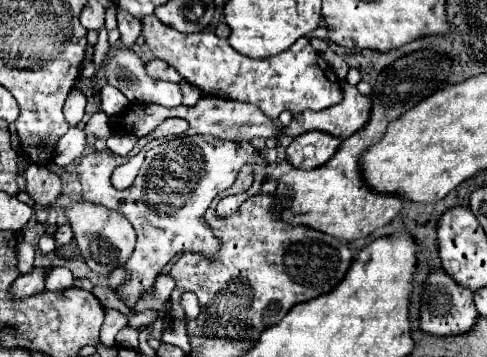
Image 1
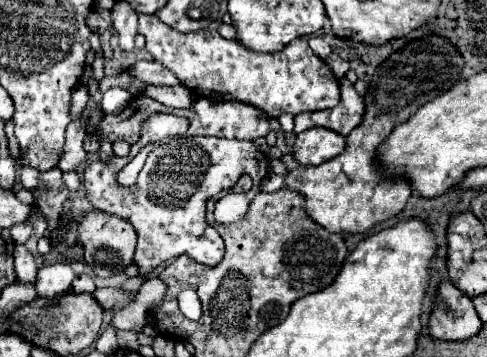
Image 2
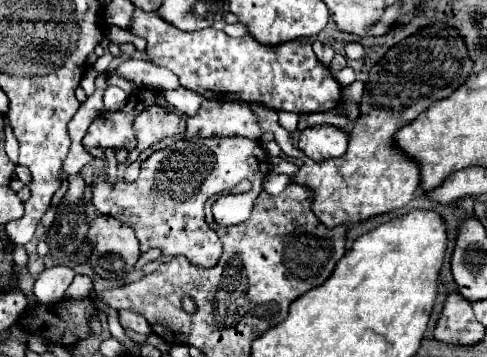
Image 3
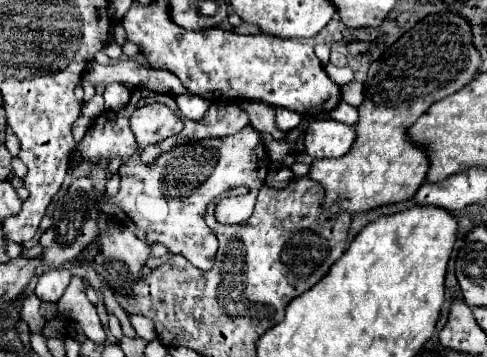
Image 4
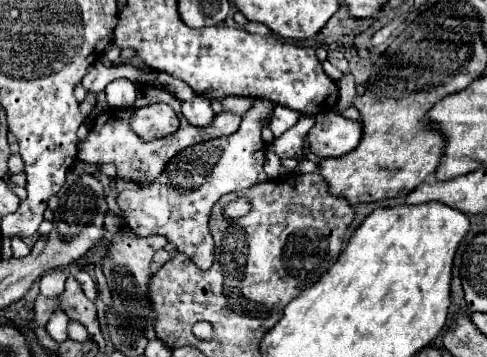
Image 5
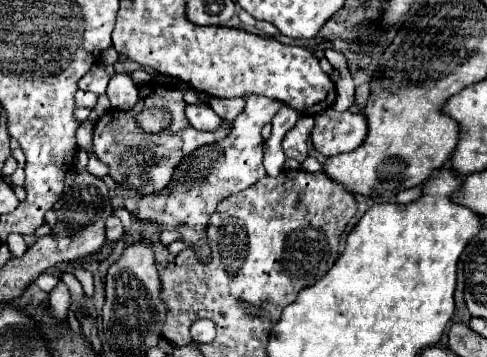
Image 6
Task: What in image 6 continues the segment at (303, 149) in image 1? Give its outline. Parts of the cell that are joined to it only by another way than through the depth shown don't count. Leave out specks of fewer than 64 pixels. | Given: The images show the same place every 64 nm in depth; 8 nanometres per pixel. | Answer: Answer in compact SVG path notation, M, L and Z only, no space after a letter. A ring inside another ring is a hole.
M332 108L314 116L316 124L312 130L312 144L316 152L324 156L336 156L342 152L356 150L366 138L368 124L364 114L352 112L336 112Z

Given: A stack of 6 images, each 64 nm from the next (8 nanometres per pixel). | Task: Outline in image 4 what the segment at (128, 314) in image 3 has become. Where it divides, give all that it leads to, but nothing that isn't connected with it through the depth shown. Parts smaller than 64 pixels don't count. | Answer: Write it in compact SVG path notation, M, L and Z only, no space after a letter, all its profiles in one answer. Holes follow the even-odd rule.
M130 314L128 318L130 318L130 324L134 326L134 330L138 332L140 338L144 338L144 340L154 340L156 338L156 332L152 328L152 320L148 320L144 316L136 316L136 314Z

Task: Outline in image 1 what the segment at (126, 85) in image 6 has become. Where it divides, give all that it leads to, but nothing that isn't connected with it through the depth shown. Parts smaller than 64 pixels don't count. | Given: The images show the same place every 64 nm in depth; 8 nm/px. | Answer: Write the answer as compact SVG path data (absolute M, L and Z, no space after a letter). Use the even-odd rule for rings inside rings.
M106 84L100 88L100 108L108 116L120 116L128 108L128 100L118 88Z

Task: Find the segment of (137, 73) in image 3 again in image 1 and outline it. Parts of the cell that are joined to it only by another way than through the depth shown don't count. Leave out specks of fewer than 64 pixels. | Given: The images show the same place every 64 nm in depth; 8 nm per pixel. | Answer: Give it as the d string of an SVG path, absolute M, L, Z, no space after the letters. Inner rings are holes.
M152 60L152 62L146 64L146 68L148 68L148 74L152 78L162 78L162 80L170 80L170 82L180 82L182 80L182 76L162 60Z

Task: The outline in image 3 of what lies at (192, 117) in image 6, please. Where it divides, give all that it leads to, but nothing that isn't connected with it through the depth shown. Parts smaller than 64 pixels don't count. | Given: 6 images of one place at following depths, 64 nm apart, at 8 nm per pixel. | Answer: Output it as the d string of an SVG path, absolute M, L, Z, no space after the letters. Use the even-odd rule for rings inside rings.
M178 88L178 90L164 90L158 92L158 96L162 96L166 100L166 104L174 106L178 112L184 112L188 116L194 116L202 104L202 96L196 96L196 92L186 90L186 88Z

